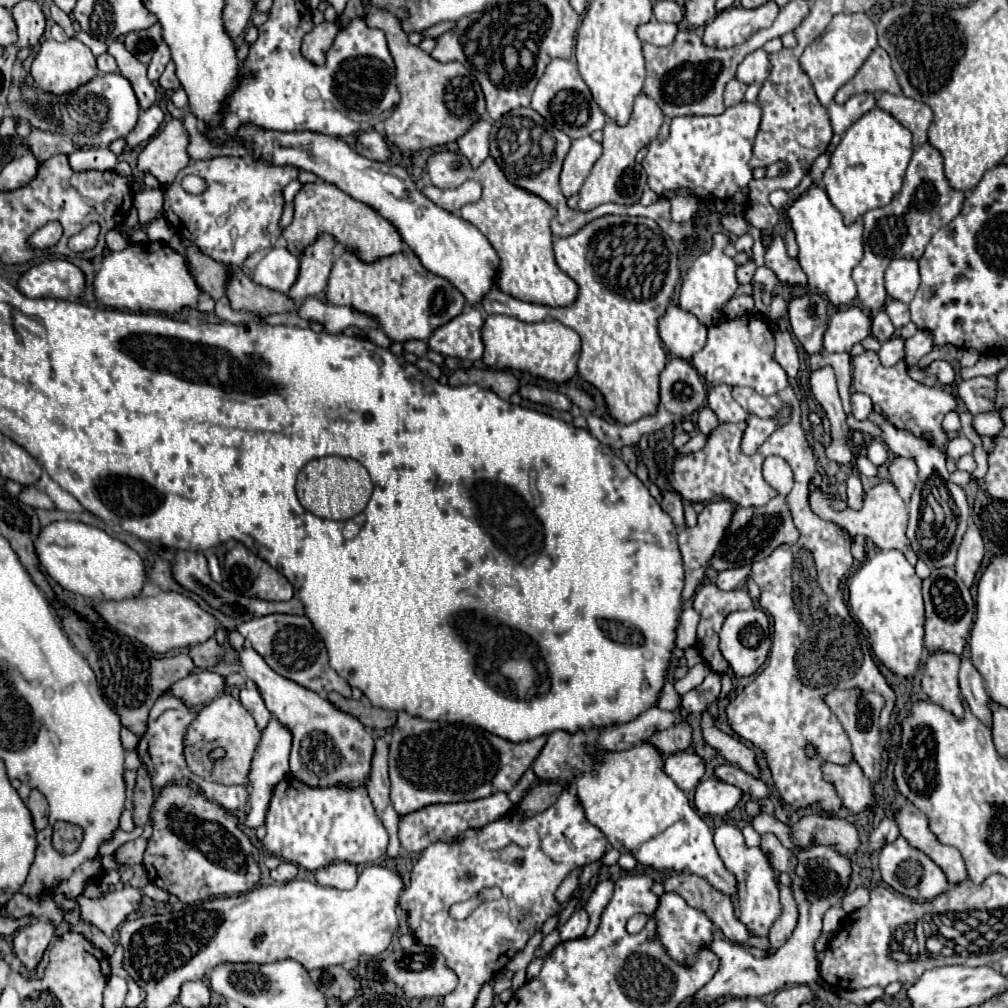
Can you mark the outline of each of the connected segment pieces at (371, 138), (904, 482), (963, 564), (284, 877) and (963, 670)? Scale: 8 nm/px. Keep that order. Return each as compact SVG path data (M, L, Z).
M368 130L358 136L356 152L370 158L370 160L376 160L376 162L390 162L392 160L392 150L390 150L388 142L376 130Z
M894 456L888 462L888 472L890 472L890 478L892 478L894 486L898 488L900 496L908 502L910 500L910 494L914 490L914 484L916 484L916 476L918 476L916 462L912 458Z
M970 522L956 558L956 574L962 578L966 586L972 586L982 558L984 558L984 540L980 536L978 526Z
M280 862L280 866L274 868L270 874L272 874L272 878L278 880L278 882L290 882L290 880L296 878L298 866L292 864L292 862Z
M962 658L960 664L960 692L968 702L974 716L978 716L986 726L990 726L990 708L988 708L988 694L984 688L984 678L976 672L970 658Z

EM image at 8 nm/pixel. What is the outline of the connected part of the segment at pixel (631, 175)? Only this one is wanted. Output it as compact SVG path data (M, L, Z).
M644 92L634 100L634 112L632 112L628 124L620 126L614 120L606 122L604 140L602 140L604 152L580 188L580 202L578 202L580 210L592 210L604 202L632 204L632 202L640 200L640 194L644 192L642 186L646 186L646 176L638 170L634 158L642 146L650 144L658 136L662 122L664 122L664 114L660 112L660 106L656 104L656 100L652 100Z

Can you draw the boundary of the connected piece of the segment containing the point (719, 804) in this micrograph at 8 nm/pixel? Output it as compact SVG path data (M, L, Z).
M706 780L696 786L696 796L694 796L694 806L702 814L712 814L712 816L724 816L730 812L742 798L740 788L734 784L726 784L722 780Z

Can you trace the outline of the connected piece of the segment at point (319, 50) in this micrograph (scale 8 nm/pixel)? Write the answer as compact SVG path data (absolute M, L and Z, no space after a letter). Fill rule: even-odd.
M322 22L322 24L314 24L312 30L302 38L302 54L314 62L314 64L324 64L326 60L326 52L334 42L334 36L338 32L338 24L336 22Z

